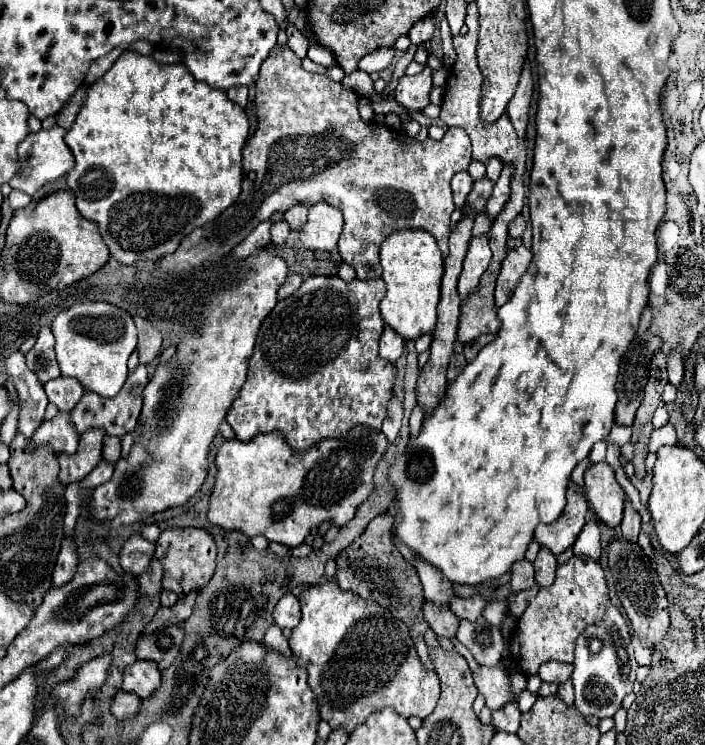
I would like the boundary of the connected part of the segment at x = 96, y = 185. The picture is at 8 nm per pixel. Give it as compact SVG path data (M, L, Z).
M125 51L113 63L113 67L97 83L93 83L89 87L87 99L85 99L73 127L65 135L65 143L69 145L69 149L75 155L75 167L67 173L67 185L77 197L79 213L85 219L99 225L105 245L109 247L111 255L121 265L131 265L135 261L149 261L149 259L155 261L155 259L161 259L161 257L173 253L185 235L189 235L193 229L203 227L209 221L217 219L221 215L221 211L225 211L229 205L233 205L237 201L237 197L241 193L241 179L243 179L241 149L247 141L247 135L249 135L249 121L247 121L245 109L239 107L237 103L233 103L225 91L211 89L209 85L197 81L183 65L159 65L151 57L143 57L139 53Z

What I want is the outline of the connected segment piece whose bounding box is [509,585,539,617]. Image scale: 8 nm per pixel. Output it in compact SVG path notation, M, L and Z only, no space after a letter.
M535 585L535 587L531 587L531 589L527 589L527 591L521 591L521 593L517 593L515 597L511 597L509 601L509 613L511 615L515 615L515 617L519 617L523 611L525 611L525 607L527 607L527 603L537 595L537 591L539 591L539 587Z

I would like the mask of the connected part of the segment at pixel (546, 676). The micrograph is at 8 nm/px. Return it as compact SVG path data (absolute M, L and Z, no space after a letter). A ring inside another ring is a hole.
M547 661L539 667L539 677L541 681L545 683L565 683L567 679L571 679L571 671L573 671L573 665L567 665L567 663L559 663L559 661Z

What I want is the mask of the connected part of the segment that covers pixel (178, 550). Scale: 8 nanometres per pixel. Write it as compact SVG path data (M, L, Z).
M183 527L183 529L165 529L155 543L155 557L163 563L163 589L169 589L177 595L187 595L189 591L201 591L213 571L215 571L215 541L205 529Z

